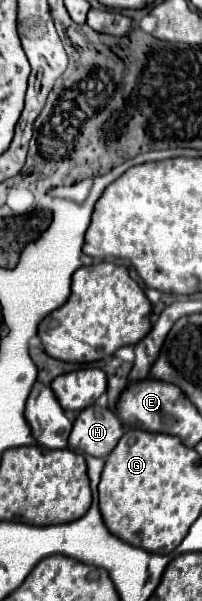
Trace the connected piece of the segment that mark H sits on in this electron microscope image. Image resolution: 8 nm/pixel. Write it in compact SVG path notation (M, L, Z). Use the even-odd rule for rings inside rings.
M94 404L78 414L68 438L68 448L96 458L106 458L122 434L124 428L118 416L110 408L100 408Z

